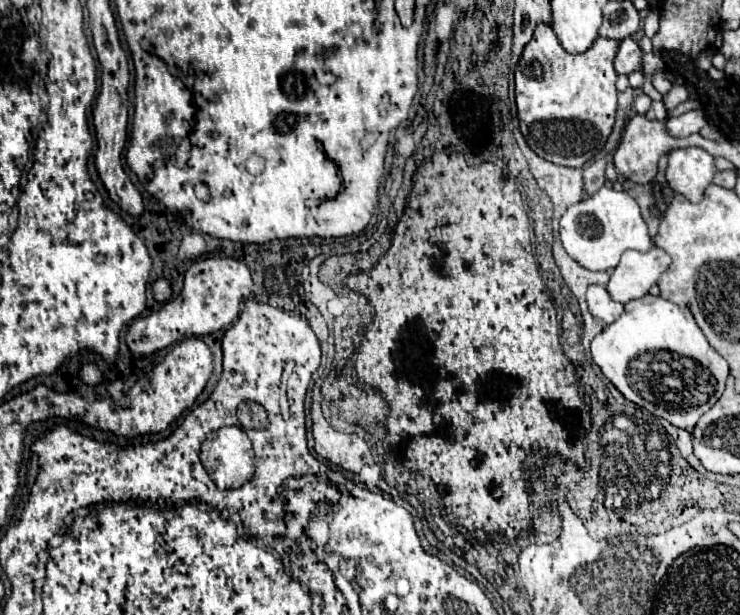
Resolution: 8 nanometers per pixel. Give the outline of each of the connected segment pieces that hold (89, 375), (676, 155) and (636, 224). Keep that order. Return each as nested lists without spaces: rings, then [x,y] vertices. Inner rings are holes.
[[[87,362],[87,364],[83,364],[81,370],[79,370],[79,378],[81,378],[85,384],[95,386],[95,384],[99,384],[99,382],[103,380],[103,372],[99,370],[99,366],[97,366],[95,362]]]
[[[681,148],[669,154],[667,182],[673,192],[683,194],[689,202],[699,202],[703,198],[715,172],[713,156],[701,148]]]
[[[605,186],[563,214],[559,236],[565,252],[587,270],[613,270],[625,250],[633,248],[645,252],[651,248],[651,238],[641,218],[639,204],[627,192],[617,192]]]

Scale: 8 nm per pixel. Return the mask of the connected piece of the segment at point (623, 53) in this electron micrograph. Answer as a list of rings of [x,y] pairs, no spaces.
[[[623,38],[619,42],[617,54],[615,54],[615,72],[617,74],[631,74],[633,70],[641,70],[641,48],[631,38]]]

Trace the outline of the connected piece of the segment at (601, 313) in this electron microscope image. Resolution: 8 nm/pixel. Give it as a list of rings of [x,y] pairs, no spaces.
[[[589,286],[587,304],[589,304],[589,312],[593,314],[593,318],[601,320],[603,324],[615,322],[623,312],[623,304],[613,302],[609,298],[605,286]]]

